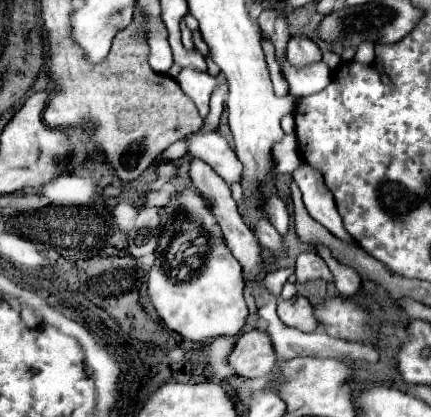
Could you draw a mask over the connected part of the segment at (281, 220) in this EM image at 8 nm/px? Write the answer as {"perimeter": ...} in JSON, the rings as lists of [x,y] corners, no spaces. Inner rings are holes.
{"perimeter":[[[270,196],[270,200],[264,200],[262,206],[264,206],[264,210],[270,214],[272,226],[274,226],[280,234],[284,234],[286,228],[288,228],[288,210],[286,210],[284,202],[282,202],[278,196]]]}

